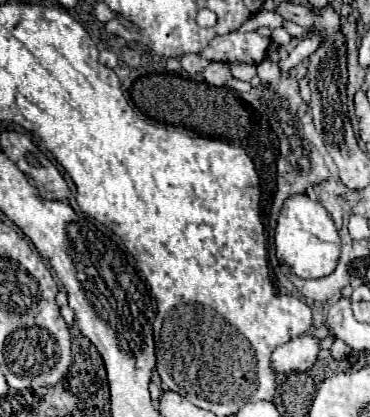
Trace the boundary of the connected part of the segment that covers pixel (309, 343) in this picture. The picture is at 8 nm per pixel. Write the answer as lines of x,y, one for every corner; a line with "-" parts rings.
301,334
273,352
273,370
279,374
293,370
309,370
315,364
319,352
321,340
309,334

